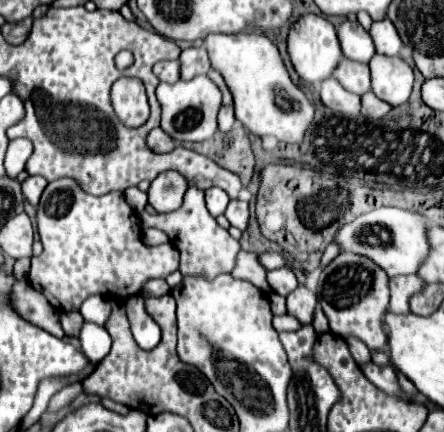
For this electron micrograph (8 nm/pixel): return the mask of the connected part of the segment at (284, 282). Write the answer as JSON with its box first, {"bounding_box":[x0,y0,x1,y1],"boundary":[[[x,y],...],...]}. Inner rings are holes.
{"bounding_box":[268,266,298,296],"boundary":[[[282,266],[282,268],[278,268],[278,270],[268,272],[268,284],[270,284],[270,288],[272,288],[276,294],[288,296],[288,294],[298,286],[298,278],[296,278],[296,274],[292,272],[292,268]]]}

